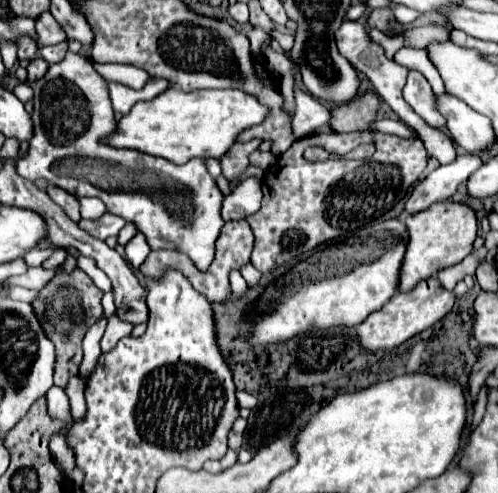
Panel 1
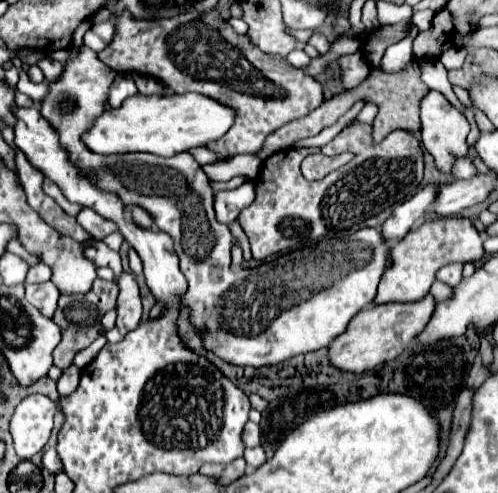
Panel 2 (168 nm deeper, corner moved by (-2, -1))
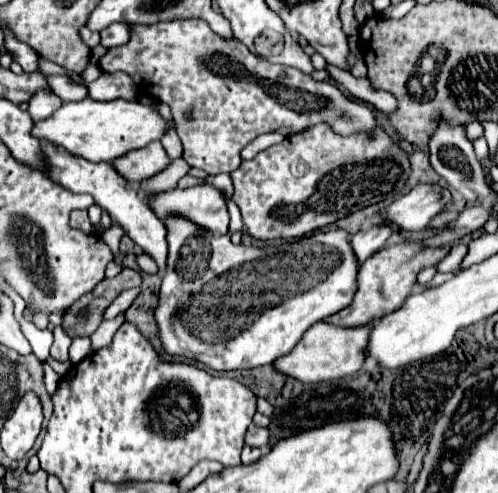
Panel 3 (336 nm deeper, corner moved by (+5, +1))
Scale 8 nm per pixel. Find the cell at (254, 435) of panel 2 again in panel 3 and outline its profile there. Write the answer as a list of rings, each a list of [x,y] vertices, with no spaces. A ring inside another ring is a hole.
[[[251,425],[247,431],[247,437],[245,437],[245,443],[249,447],[265,447],[269,443],[269,429]]]

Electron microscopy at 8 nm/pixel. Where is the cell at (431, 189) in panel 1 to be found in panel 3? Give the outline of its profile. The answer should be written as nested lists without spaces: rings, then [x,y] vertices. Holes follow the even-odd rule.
[[[375,225],[369,231],[355,233],[349,239],[349,243],[351,243],[357,263],[363,263],[367,257],[371,257],[375,251],[379,251],[385,245],[385,241],[389,239],[389,235],[391,235],[391,229],[385,225]]]

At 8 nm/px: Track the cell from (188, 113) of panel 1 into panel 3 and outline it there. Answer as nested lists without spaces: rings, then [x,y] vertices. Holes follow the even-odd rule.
[[[87,97],[83,101],[63,103],[51,117],[37,121],[31,135],[39,141],[63,147],[75,157],[99,163],[113,161],[133,149],[145,147],[145,143],[151,143],[153,139],[161,139],[167,129],[169,125],[163,121],[163,117],[139,101],[95,101]]]

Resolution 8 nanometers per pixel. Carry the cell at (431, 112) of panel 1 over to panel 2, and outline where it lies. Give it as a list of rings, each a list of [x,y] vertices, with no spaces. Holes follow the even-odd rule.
[[[428,91],[420,101],[420,119],[422,119],[422,145],[424,149],[436,159],[436,167],[444,173],[450,173],[452,161],[458,155],[468,155],[468,143],[466,137],[470,133],[470,123],[466,117],[450,105],[444,95],[438,91]]]

